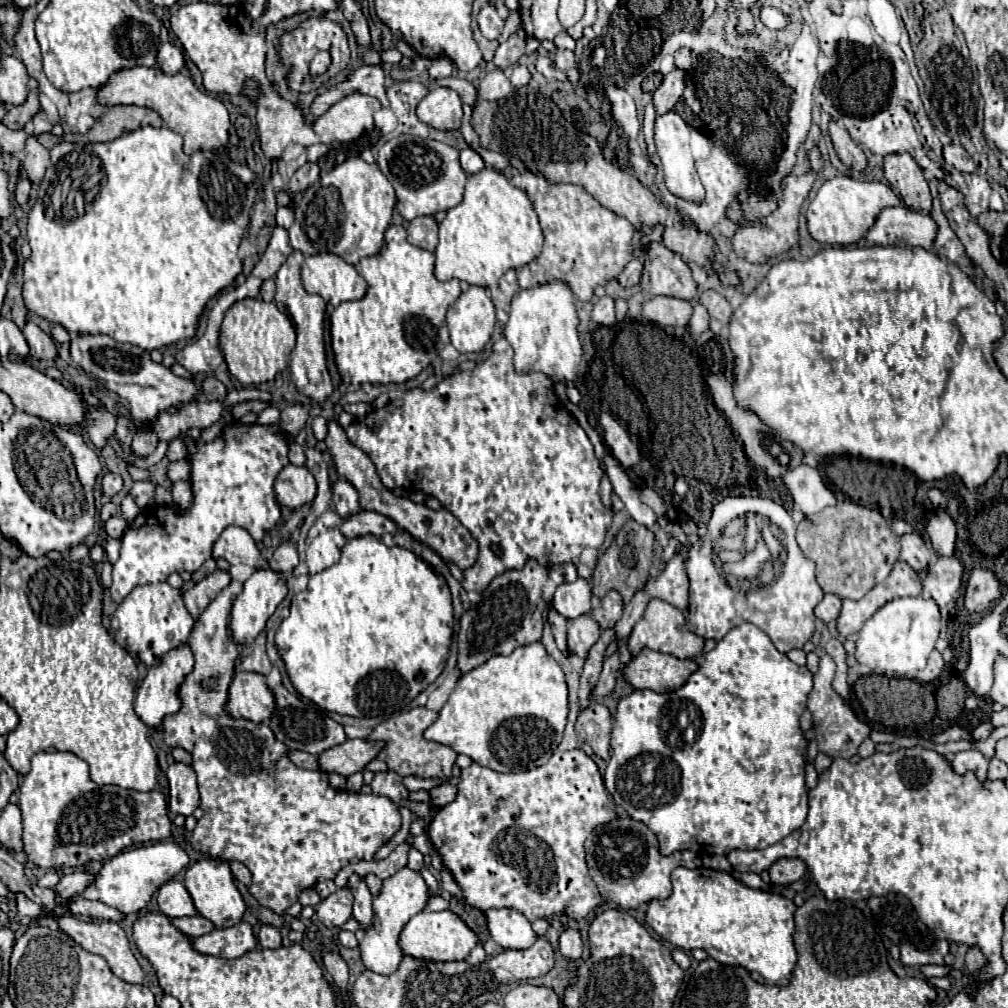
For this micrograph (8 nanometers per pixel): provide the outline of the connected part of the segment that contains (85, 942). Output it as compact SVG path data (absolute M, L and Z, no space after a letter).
M59 916L57 920L59 920L61 930L67 932L79 946L83 946L91 954L103 956L115 976L130 984L143 984L144 971L141 970L139 962L135 960L135 956L129 948L129 940L127 940L123 928L117 922L109 922L109 920L105 920L105 922L83 922L83 920L77 920L73 916Z

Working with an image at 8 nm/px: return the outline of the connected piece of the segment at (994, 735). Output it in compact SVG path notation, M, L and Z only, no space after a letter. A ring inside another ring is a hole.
M993 730L987 740L977 740L977 742L973 742L973 748L979 750L985 758L991 758L991 756L995 754L995 742L997 742L999 738L1003 738L1003 736L1007 736L1005 730Z

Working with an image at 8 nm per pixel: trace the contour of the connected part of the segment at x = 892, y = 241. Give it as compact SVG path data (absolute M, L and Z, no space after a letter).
M905 206L885 208L875 226L867 232L867 242L879 246L921 246L931 250L937 236L937 224L929 214Z

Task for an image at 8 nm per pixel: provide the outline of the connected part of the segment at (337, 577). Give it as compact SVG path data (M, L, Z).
M357 536L357 538L351 538L343 546L341 558L335 566L309 576L307 588L293 596L291 614L289 614L289 618L285 618L281 622L277 636L275 636L275 644L279 648L279 654L287 668L287 674L289 674L293 686L297 688L297 692L301 696L313 700L319 708L325 708L325 710L337 712L337 714L355 716L355 718L369 718L369 716L389 718L401 710L405 710L405 706L409 706L411 700L415 700L419 692L423 692L429 684L433 684L437 680L437 676L443 672L447 656L449 656L451 638L453 638L453 606L451 606L451 592L449 592L445 578L441 574L433 572L433 568L425 560L421 560L407 548L401 548L401 546L389 548L375 536Z

